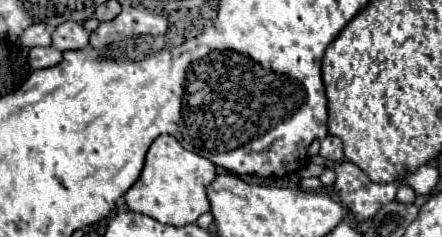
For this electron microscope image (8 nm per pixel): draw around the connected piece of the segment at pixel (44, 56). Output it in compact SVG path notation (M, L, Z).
M34 47L28 53L28 63L32 69L46 69L54 67L62 61L62 53L54 47Z

